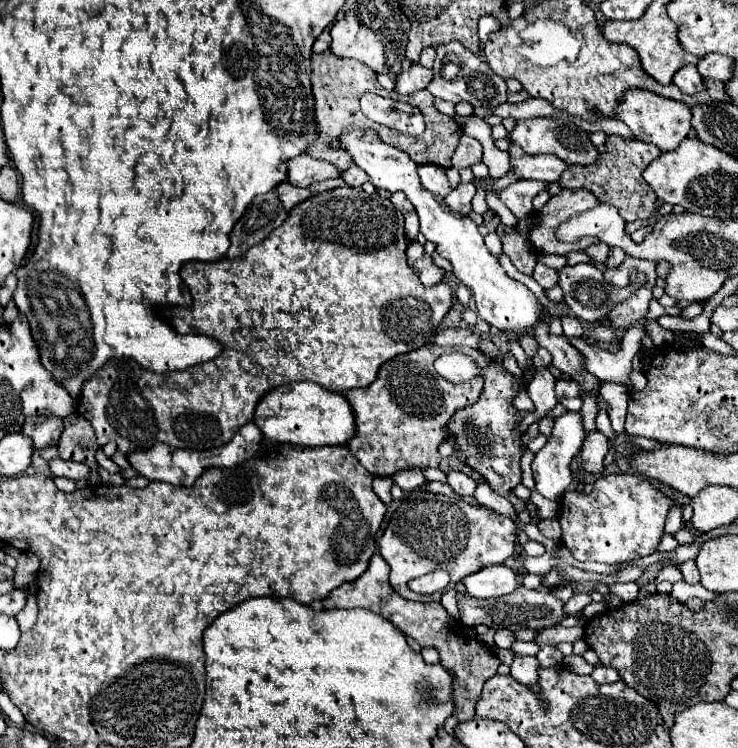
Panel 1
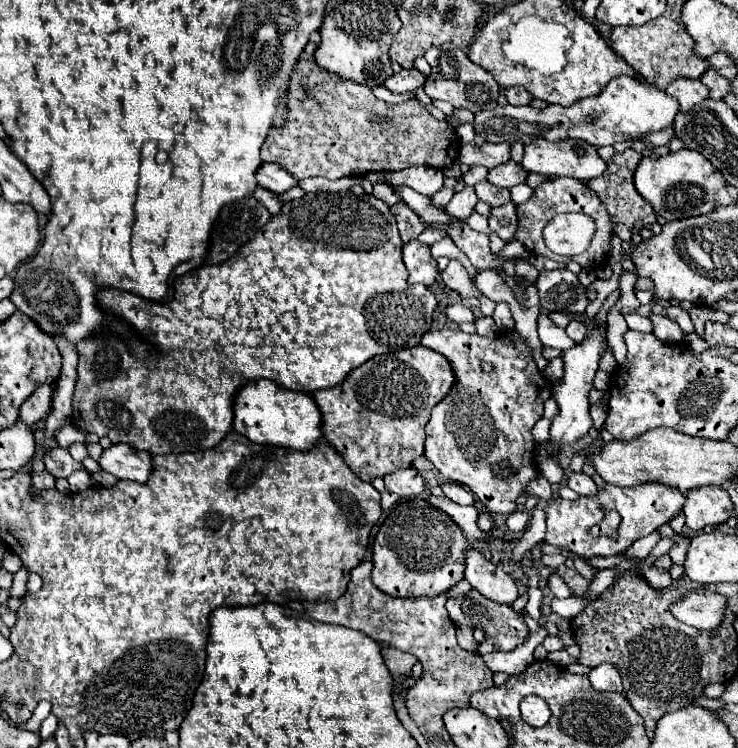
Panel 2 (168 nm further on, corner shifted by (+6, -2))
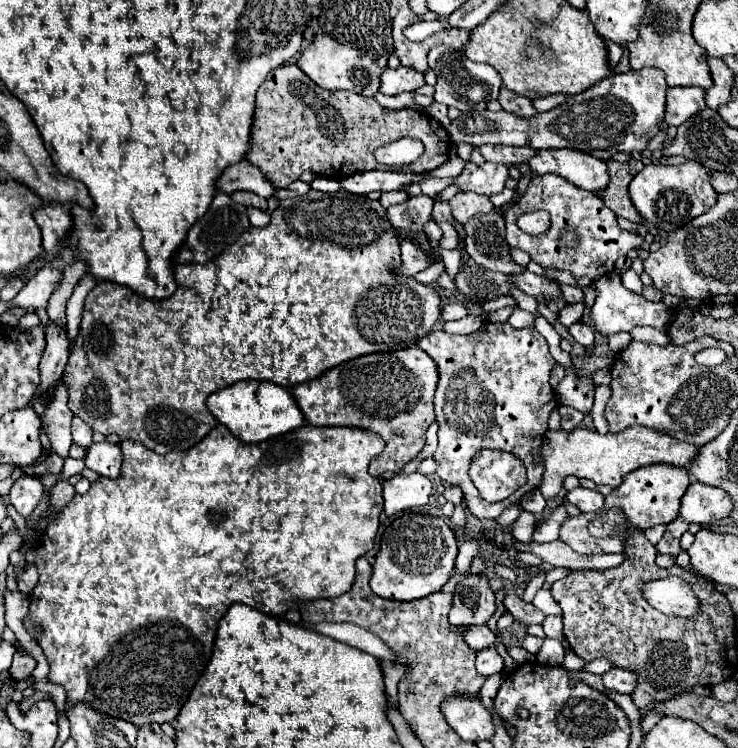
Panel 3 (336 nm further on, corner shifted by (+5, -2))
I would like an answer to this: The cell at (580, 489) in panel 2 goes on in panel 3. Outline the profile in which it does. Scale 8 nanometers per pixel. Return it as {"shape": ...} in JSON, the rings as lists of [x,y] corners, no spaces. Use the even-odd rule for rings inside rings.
{"shape":[[[574,488],[566,494],[566,498],[580,508],[580,512],[598,512],[604,506],[604,496],[598,490],[588,490],[588,488]]]}

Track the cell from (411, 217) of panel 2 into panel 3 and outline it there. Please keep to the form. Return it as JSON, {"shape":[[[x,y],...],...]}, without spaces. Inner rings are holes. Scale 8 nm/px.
{"shape":[[[412,196],[402,204],[388,208],[388,220],[396,232],[406,238],[424,230],[424,224],[432,218],[434,200],[430,196]]]}

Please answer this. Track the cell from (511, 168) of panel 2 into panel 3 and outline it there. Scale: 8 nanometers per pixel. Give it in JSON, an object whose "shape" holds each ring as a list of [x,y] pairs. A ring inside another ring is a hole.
{"shape":[[[468,162],[464,172],[456,178],[456,186],[460,190],[472,190],[472,192],[490,196],[490,194],[502,192],[506,180],[508,180],[508,166],[504,164],[484,162],[482,166],[476,166]]]}

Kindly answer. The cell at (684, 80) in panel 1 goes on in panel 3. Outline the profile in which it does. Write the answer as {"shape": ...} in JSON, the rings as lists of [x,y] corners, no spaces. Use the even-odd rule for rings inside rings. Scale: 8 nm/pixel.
{"shape":[[[668,88],[666,102],[666,118],[668,126],[680,126],[692,114],[706,108],[704,90],[702,88]]]}

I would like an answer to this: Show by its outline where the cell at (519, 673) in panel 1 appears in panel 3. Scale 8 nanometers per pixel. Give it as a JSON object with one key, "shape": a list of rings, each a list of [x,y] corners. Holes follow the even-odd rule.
{"shape":[[[484,648],[476,652],[476,668],[484,676],[492,676],[496,672],[502,672],[504,660],[494,652],[494,648]]]}

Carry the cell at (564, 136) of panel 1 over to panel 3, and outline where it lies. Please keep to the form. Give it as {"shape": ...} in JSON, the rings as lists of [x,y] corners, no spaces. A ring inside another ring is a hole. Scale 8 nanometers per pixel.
{"shape":[[[570,148],[538,150],[538,154],[528,160],[528,166],[534,174],[552,172],[590,192],[604,190],[608,184],[608,168],[604,160]]]}

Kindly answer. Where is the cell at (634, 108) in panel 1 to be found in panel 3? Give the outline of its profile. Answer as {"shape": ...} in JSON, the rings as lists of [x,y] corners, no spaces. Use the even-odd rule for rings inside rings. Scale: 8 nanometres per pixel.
{"shape":[[[658,68],[630,70],[626,74],[614,72],[594,88],[578,96],[568,96],[566,102],[550,112],[522,118],[506,110],[476,110],[460,114],[450,122],[450,126],[446,126],[446,132],[452,142],[468,142],[472,146],[510,144],[530,146],[534,150],[574,148],[596,158],[610,160],[612,152],[640,152],[648,146],[648,140],[658,132],[658,126],[664,120],[666,88],[664,72]]]}

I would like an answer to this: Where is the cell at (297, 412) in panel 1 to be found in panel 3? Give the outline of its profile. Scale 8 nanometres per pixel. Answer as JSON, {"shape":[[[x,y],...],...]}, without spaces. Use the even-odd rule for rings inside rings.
{"shape":[[[244,380],[238,384],[230,384],[210,394],[206,404],[210,412],[214,412],[216,420],[224,424],[226,428],[230,428],[230,432],[234,432],[234,436],[238,436],[246,444],[254,444],[266,438],[286,434],[290,430],[304,426],[306,422],[292,392],[274,382],[266,382],[266,380]]]}

